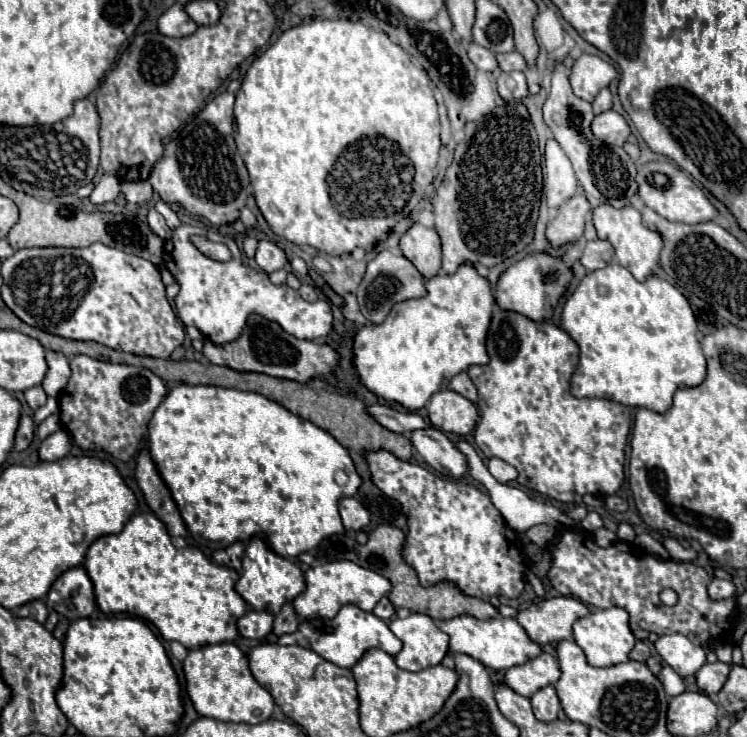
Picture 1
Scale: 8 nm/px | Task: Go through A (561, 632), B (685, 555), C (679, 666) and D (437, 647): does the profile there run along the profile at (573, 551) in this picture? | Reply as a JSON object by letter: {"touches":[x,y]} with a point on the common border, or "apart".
{"A":{"touches":[575,598]},"B":{"touches":[683,561]},"C":{"touches":[684,636]},"D":"apart"}

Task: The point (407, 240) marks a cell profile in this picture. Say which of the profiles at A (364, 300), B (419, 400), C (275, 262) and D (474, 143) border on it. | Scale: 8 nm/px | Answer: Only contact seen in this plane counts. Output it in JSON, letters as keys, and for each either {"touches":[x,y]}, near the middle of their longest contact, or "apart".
{"A":{"touches":[412,264]},"B":{"touches":[432,276]},"C":"apart","D":{"touches":[440,248]}}

